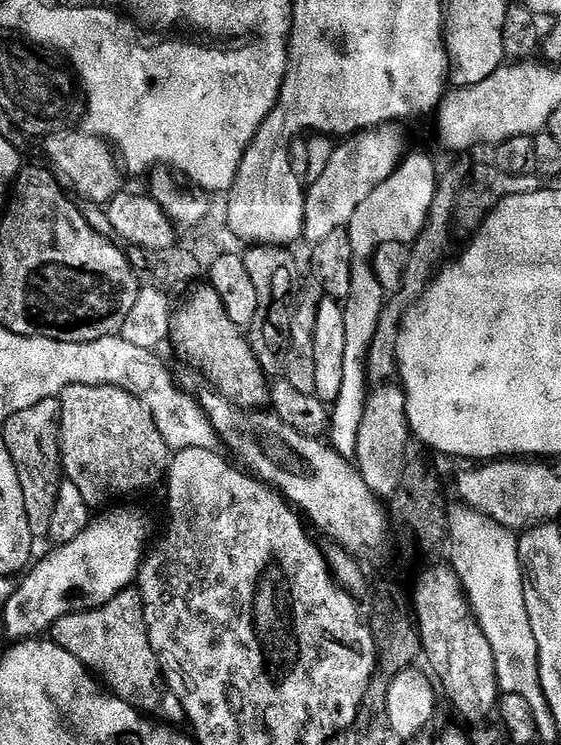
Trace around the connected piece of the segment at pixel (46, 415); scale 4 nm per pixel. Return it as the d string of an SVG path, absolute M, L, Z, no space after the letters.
M59 399L43 400L38 406L30 406L30 410L22 410L3 421L2 439L6 442L6 450L16 467L18 482L22 486L24 499L24 515L29 525L43 525L48 522L55 510L60 496L62 475L58 464L58 442L61 426L62 405Z

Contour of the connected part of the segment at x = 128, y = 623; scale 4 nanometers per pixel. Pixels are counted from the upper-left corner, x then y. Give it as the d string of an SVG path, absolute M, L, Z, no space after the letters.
M135 587L125 588L109 604L87 612L73 612L53 624L50 640L66 650L96 677L104 668L160 668L144 621L144 604Z

